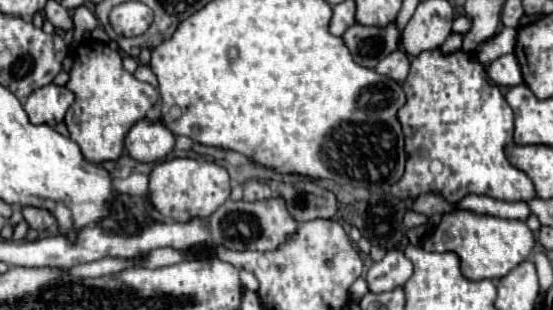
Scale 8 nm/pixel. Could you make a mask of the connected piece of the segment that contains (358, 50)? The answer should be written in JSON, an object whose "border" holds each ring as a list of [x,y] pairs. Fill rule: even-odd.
{"border":[[[396,22],[388,24],[386,28],[354,24],[344,32],[342,38],[356,62],[374,68],[382,58],[386,58],[398,48],[400,32]]]}

